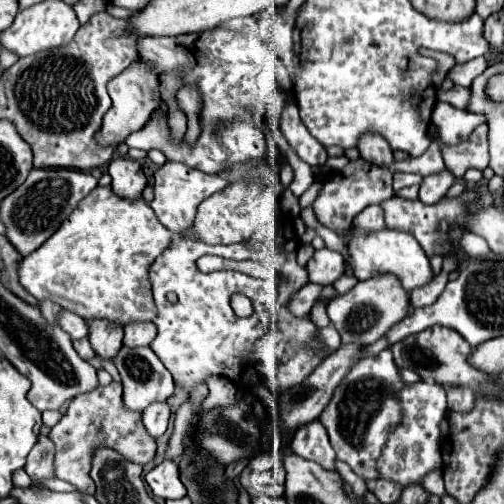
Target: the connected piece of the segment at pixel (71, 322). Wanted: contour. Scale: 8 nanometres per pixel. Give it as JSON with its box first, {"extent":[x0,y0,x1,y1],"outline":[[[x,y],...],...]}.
{"extent":[59,311,87,339],"outline":[[[61,311],[59,313],[59,325],[63,331],[67,331],[67,335],[71,339],[83,339],[87,337],[87,321],[77,317],[75,313],[69,313],[69,311]]]}

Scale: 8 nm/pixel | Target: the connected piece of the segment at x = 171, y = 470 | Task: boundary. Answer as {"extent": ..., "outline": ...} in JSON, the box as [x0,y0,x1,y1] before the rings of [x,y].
{"extent":[145,461,187,499],"outline":[[[163,461],[155,469],[151,469],[145,475],[145,481],[151,487],[155,497],[181,499],[187,495],[185,485],[181,483],[181,477],[179,477],[179,467],[173,461]]]}

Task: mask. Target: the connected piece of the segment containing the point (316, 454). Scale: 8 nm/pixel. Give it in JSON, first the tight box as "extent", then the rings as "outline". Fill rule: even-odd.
{"extent":[291,419,335,471],"outline":[[[315,419],[305,425],[301,425],[295,433],[295,441],[291,443],[291,449],[301,455],[303,459],[319,463],[323,469],[335,471],[335,451],[329,443],[325,427]]]}

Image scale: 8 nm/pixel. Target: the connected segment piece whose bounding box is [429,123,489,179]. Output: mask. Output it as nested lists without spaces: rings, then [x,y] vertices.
[[[431,123],[429,133],[431,133],[433,141],[439,141],[439,145],[441,145],[441,153],[443,153],[443,161],[445,161],[447,169],[449,169],[457,179],[461,179],[463,173],[465,173],[467,169],[471,169],[471,167],[483,171],[483,169],[489,165],[489,153],[487,153],[487,125],[485,125],[485,123],[483,123],[481,127],[477,127],[477,129],[469,135],[469,139],[465,139],[465,141],[461,141],[461,143],[457,143],[457,145],[445,145],[445,143],[441,143],[439,129],[437,129],[435,123]]]

